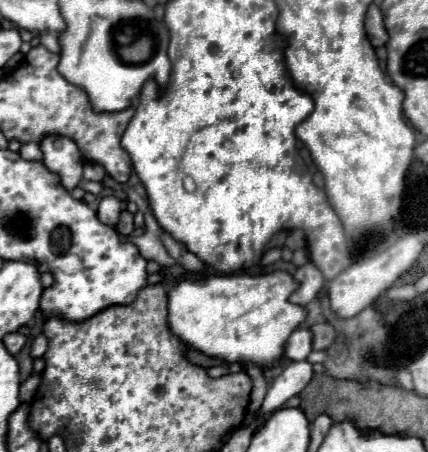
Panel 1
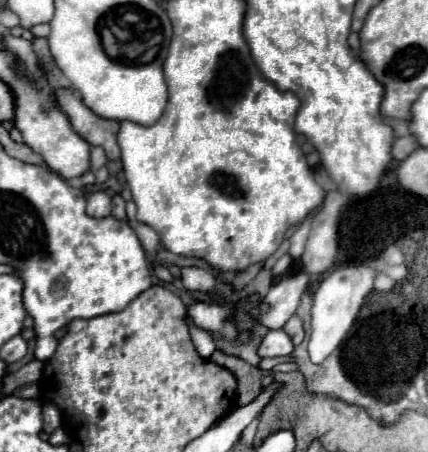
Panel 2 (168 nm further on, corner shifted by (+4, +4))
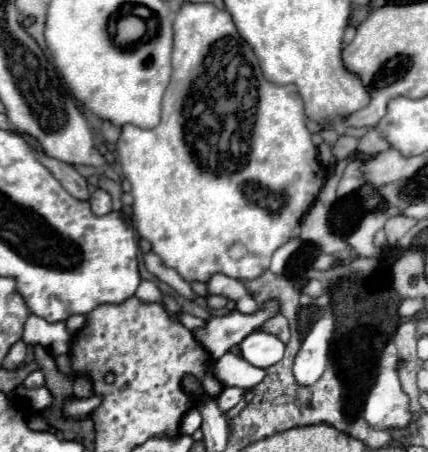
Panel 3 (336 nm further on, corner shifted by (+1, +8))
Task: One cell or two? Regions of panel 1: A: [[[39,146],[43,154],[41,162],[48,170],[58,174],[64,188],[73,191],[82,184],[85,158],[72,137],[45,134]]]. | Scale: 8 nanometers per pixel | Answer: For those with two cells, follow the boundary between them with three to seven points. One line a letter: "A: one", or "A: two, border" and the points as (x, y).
A: one

